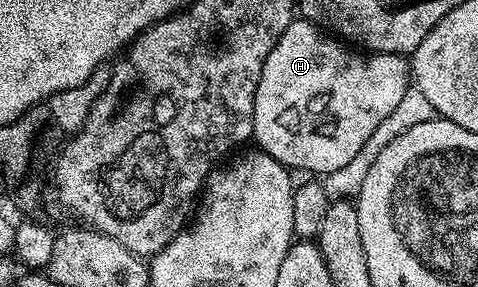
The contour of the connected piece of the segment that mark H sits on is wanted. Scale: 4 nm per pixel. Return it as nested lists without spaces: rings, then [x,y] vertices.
[[[294,19],[278,43],[274,43],[274,51],[266,55],[266,63],[262,63],[262,79],[258,79],[258,91],[254,95],[252,136],[263,152],[278,159],[289,170],[305,169],[308,175],[327,175],[348,164],[361,151],[378,123],[401,102],[409,86],[410,61],[407,56],[373,52],[365,55],[353,51],[320,26]]]

